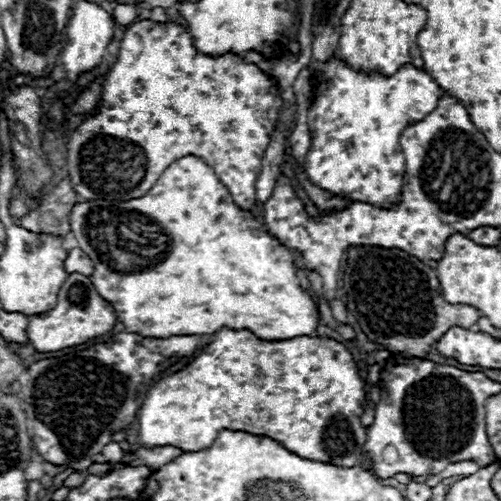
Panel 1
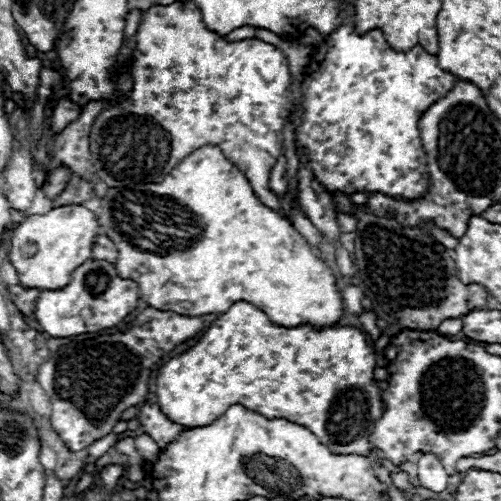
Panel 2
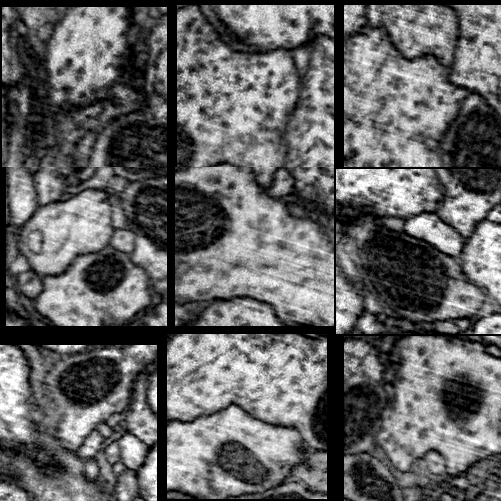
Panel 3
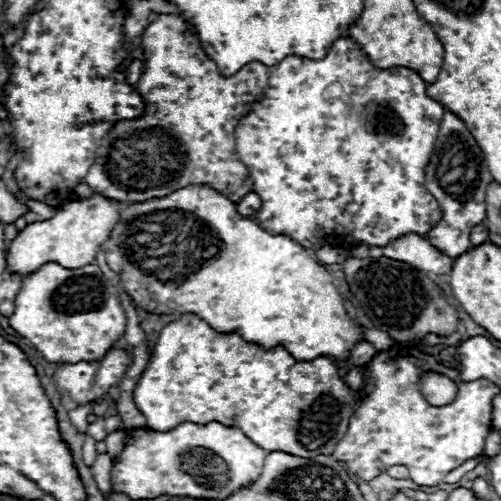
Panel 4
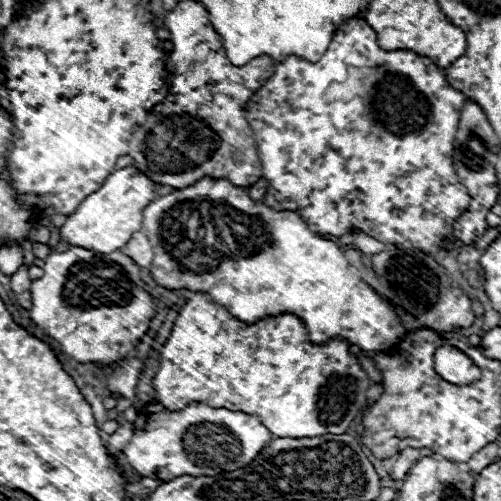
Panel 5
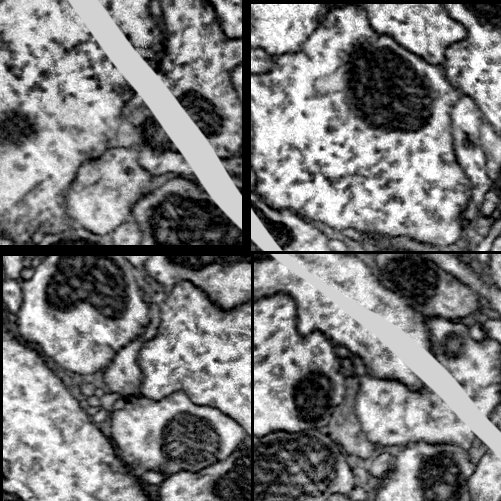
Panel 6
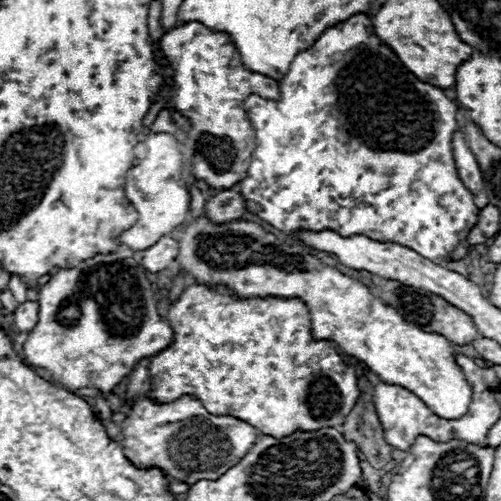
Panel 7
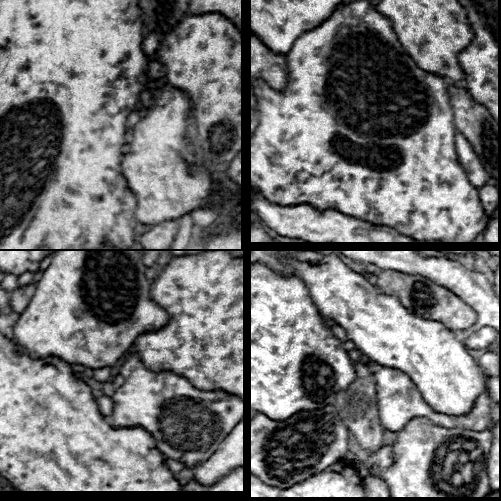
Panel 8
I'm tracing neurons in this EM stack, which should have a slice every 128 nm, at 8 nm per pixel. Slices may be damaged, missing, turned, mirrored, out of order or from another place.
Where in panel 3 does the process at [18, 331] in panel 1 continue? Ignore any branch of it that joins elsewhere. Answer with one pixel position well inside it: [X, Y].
[31, 284]

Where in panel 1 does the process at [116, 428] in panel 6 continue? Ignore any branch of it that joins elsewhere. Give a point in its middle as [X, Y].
[245, 478]

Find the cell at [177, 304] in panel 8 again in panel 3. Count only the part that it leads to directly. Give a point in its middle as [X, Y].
[223, 356]

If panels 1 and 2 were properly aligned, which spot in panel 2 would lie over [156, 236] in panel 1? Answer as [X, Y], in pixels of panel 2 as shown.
[169, 218]

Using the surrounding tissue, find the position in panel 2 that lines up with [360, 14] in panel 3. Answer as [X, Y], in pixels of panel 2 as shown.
[350, 9]

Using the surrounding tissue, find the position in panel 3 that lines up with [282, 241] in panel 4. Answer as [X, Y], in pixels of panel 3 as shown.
[307, 218]

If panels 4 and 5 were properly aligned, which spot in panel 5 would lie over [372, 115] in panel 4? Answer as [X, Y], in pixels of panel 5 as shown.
[388, 99]

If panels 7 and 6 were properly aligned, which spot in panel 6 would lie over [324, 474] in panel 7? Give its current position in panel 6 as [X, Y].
[304, 470]

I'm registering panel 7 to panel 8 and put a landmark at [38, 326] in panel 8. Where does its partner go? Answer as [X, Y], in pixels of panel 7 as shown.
[45, 347]

